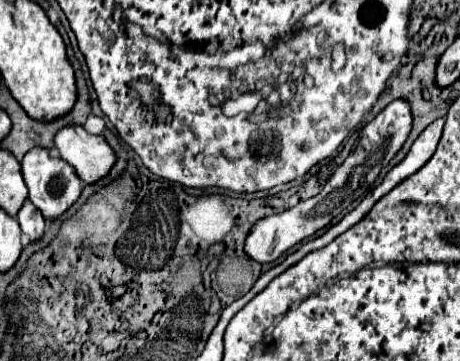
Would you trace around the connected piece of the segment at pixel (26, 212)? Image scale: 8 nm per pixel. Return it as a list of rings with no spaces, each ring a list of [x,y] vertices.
[[[30,198],[24,200],[24,204],[22,204],[20,212],[16,214],[16,218],[18,218],[18,224],[20,224],[20,228],[22,228],[22,232],[26,234],[28,240],[36,240],[36,238],[42,236],[42,232],[44,232],[44,216],[30,202]]]

